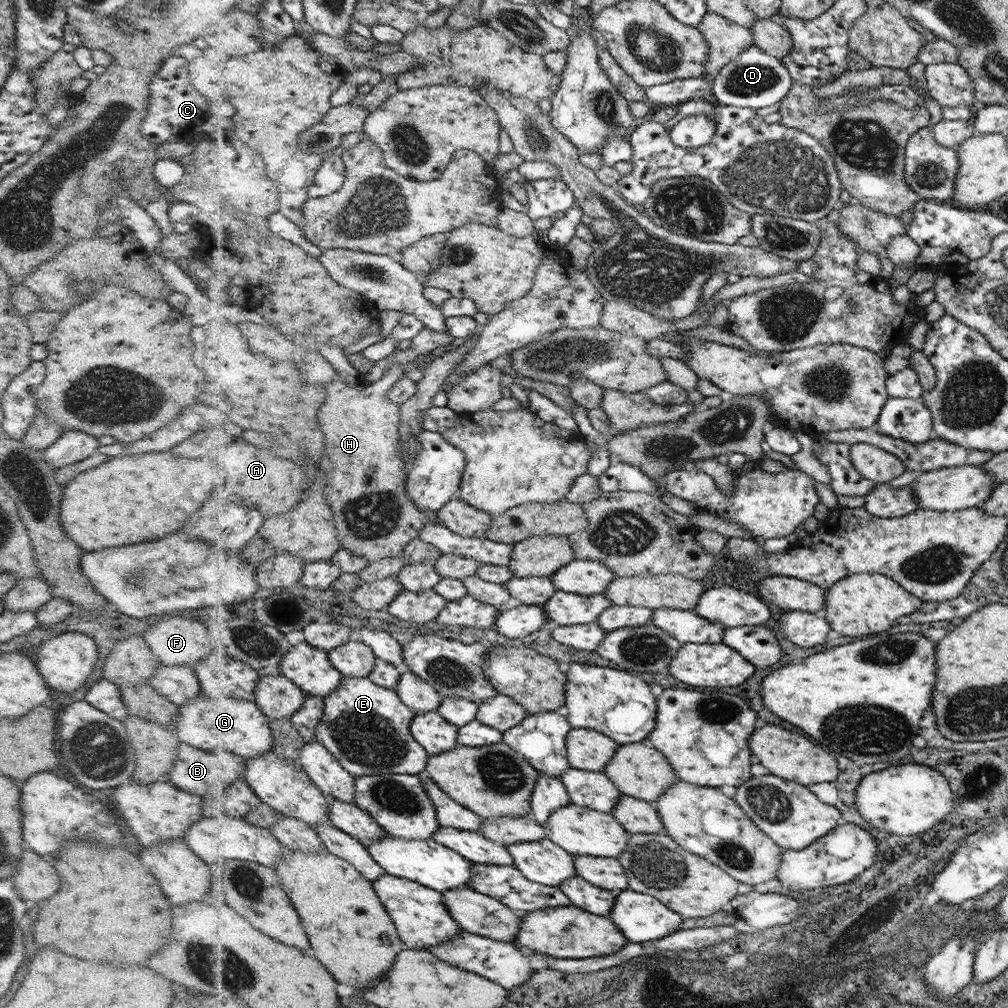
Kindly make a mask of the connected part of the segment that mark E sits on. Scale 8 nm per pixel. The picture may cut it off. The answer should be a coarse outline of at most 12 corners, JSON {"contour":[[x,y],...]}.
{"contour":[[346,676],[317,740],[352,774],[422,775],[418,712]]}

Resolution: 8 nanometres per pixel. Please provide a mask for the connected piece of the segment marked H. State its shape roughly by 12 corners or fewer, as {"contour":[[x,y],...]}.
{"contour":[[407,365],[334,381],[320,467],[343,548],[378,562],[421,536],[401,452]]}

